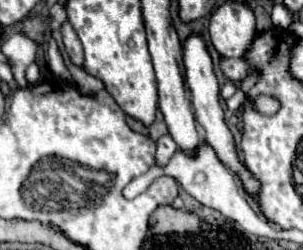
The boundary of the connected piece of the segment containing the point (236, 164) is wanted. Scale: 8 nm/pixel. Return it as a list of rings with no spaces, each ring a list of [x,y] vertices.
[[[192,34],[186,40],[186,44],[184,44],[184,66],[186,66],[186,80],[188,80],[188,86],[192,90],[192,104],[194,104],[194,110],[196,110],[196,122],[204,128],[206,144],[212,146],[214,152],[216,152],[216,156],[230,168],[232,174],[238,176],[238,180],[242,184],[242,190],[250,198],[258,200],[258,196],[260,196],[260,182],[252,176],[252,172],[248,172],[248,168],[244,168],[244,162],[238,158],[234,136],[232,136],[230,128],[224,122],[224,110],[220,106],[220,88],[218,88],[218,80],[216,80],[214,70],[212,70],[210,54],[206,50],[204,40],[200,36],[196,36],[196,34]]]

